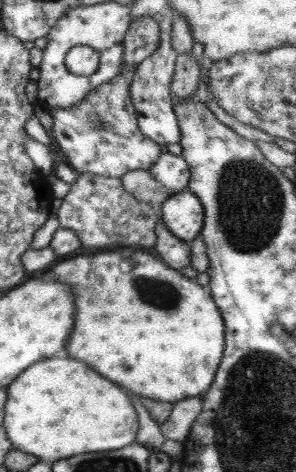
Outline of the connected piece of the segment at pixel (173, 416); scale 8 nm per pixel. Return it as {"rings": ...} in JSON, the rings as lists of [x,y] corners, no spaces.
{"rings":[[[200,396],[184,398],[172,404],[168,419],[159,427],[160,433],[165,439],[172,439],[176,442],[184,442],[190,431],[194,418],[202,410]]]}

